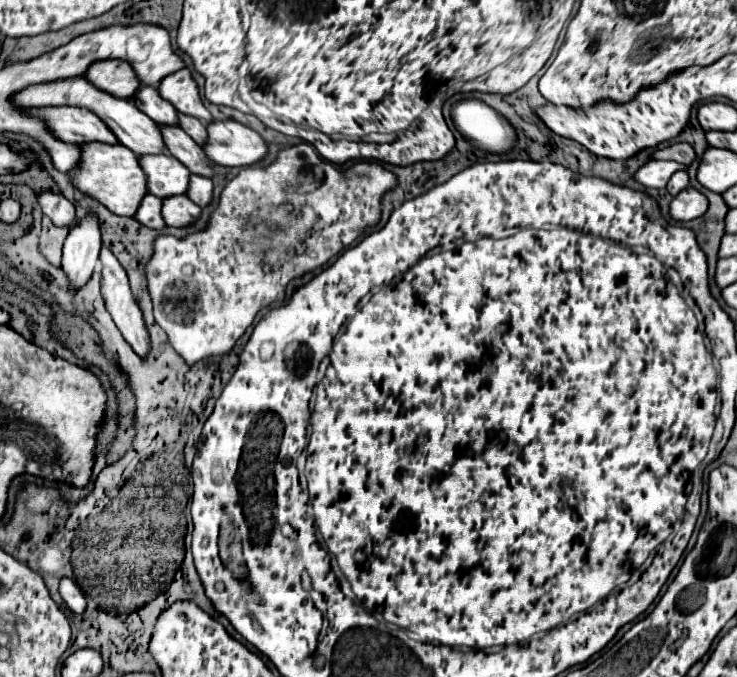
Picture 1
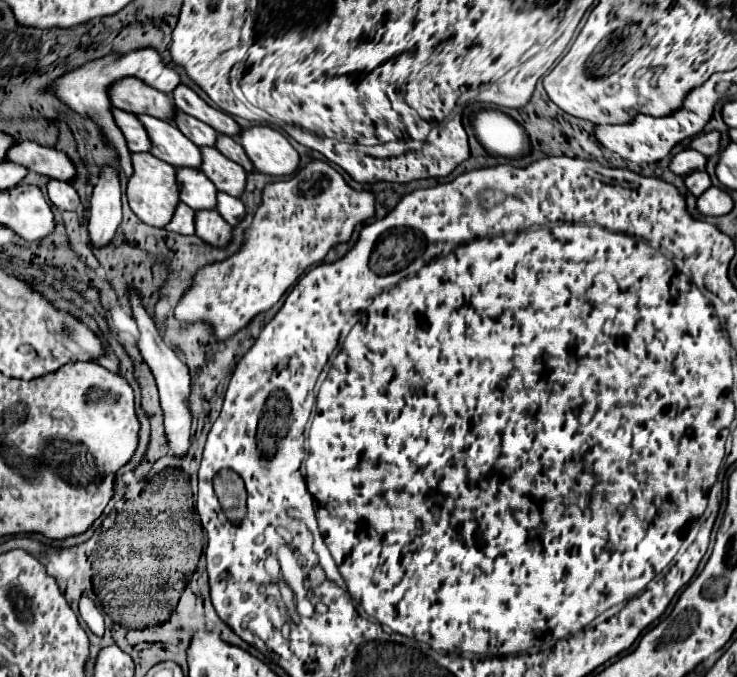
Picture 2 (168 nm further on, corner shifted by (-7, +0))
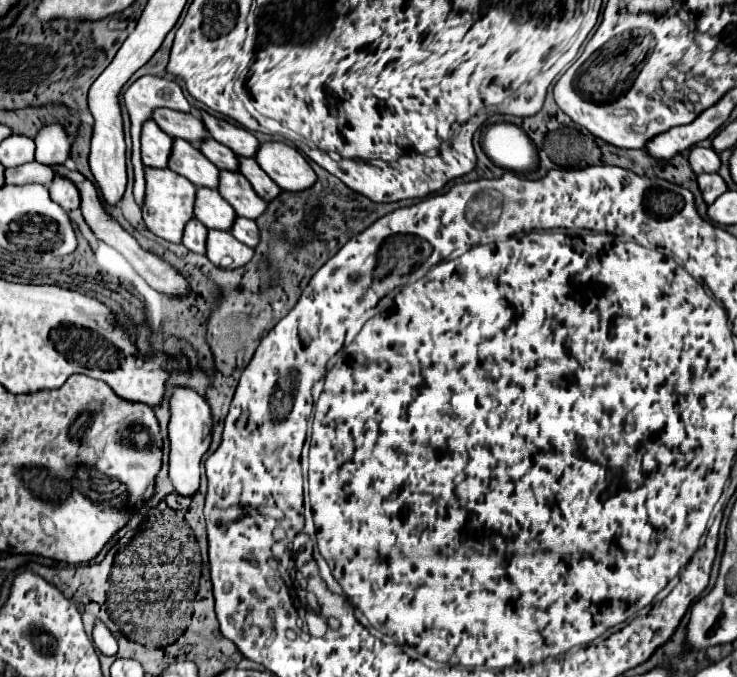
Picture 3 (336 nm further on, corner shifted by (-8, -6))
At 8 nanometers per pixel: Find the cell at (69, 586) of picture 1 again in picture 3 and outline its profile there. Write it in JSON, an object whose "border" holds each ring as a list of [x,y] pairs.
{"border":[[[96,621],[96,623],[94,623],[92,639],[94,639],[94,645],[98,647],[98,651],[102,651],[104,655],[116,655],[118,643],[116,643],[114,635],[110,633],[110,629],[108,629],[102,621]]]}

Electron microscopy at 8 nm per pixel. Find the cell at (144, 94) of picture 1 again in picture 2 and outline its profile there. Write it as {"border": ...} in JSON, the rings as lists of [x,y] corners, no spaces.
{"border":[[[177,111],[177,117],[175,117],[173,123],[175,123],[175,125],[179,127],[179,131],[181,131],[185,137],[189,137],[197,147],[215,147],[215,143],[217,143],[217,131],[213,131],[209,125],[201,123],[199,119],[195,119],[195,117],[187,115],[187,113]]]}

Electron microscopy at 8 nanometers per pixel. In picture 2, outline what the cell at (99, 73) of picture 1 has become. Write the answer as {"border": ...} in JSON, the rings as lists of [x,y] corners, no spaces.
{"border":[[[121,79],[111,89],[111,101],[117,109],[137,115],[151,115],[157,119],[173,121],[177,107],[169,95],[145,85],[139,79]]]}

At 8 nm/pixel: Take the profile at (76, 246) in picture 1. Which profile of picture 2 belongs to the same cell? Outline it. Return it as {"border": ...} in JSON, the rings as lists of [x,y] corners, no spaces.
{"border":[[[103,167],[91,195],[89,237],[95,247],[103,247],[113,239],[121,223],[121,181],[119,171]]]}

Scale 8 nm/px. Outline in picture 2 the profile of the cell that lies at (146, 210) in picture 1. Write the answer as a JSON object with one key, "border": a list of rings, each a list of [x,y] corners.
{"border":[[[179,203],[177,209],[175,209],[175,215],[171,219],[171,223],[165,229],[173,231],[173,233],[181,233],[181,235],[195,235],[193,215],[195,215],[195,211],[191,207],[187,207],[185,203]]]}

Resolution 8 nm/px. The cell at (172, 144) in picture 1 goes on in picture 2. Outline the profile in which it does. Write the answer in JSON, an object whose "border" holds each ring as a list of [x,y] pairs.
{"border":[[[203,147],[201,155],[203,155],[201,171],[213,181],[213,185],[219,191],[239,199],[243,195],[245,183],[247,183],[245,169],[241,165],[237,165],[235,161],[227,159],[225,155],[221,155],[217,149]]]}

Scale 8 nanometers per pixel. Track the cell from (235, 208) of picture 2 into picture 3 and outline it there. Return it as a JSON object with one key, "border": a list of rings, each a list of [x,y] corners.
{"border":[[[236,217],[232,223],[230,233],[244,245],[248,247],[256,247],[258,243],[258,227],[254,219],[246,219],[246,217]]]}

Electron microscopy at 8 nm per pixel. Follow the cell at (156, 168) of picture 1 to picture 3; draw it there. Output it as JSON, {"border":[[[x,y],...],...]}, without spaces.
{"border":[[[198,187],[194,201],[194,217],[202,221],[208,229],[228,231],[236,213],[228,201],[222,201],[222,195],[216,189]]]}

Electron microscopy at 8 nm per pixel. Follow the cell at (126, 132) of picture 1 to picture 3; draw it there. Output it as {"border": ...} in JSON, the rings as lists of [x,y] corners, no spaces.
{"border":[[[172,139],[172,153],[168,161],[168,169],[174,173],[186,177],[196,187],[218,187],[218,167],[210,163],[200,149],[196,149],[192,143],[184,139]]]}

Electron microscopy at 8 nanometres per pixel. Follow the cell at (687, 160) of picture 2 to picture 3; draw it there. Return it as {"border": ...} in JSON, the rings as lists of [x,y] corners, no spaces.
{"border":[[[694,147],[690,151],[688,161],[690,161],[690,167],[692,167],[692,171],[696,175],[700,175],[700,173],[714,173],[714,171],[720,169],[720,157],[708,147]]]}

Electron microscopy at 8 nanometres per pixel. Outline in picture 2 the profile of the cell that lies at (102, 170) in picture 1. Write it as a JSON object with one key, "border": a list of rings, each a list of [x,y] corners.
{"border":[[[133,153],[133,167],[135,175],[127,183],[127,199],[133,213],[151,227],[165,227],[173,217],[173,211],[179,203],[179,185],[177,185],[177,171],[169,163],[153,157],[151,153]]]}

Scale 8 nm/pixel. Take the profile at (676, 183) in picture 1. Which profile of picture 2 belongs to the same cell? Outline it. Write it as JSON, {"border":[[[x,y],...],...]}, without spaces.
{"border":[[[693,171],[691,175],[685,177],[685,185],[695,197],[699,197],[703,191],[711,187],[711,177],[705,171]]]}

